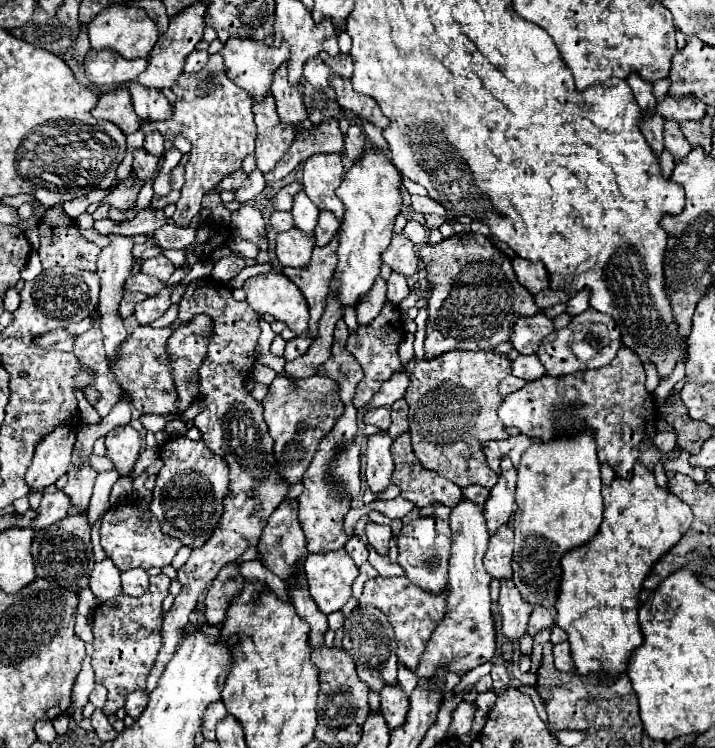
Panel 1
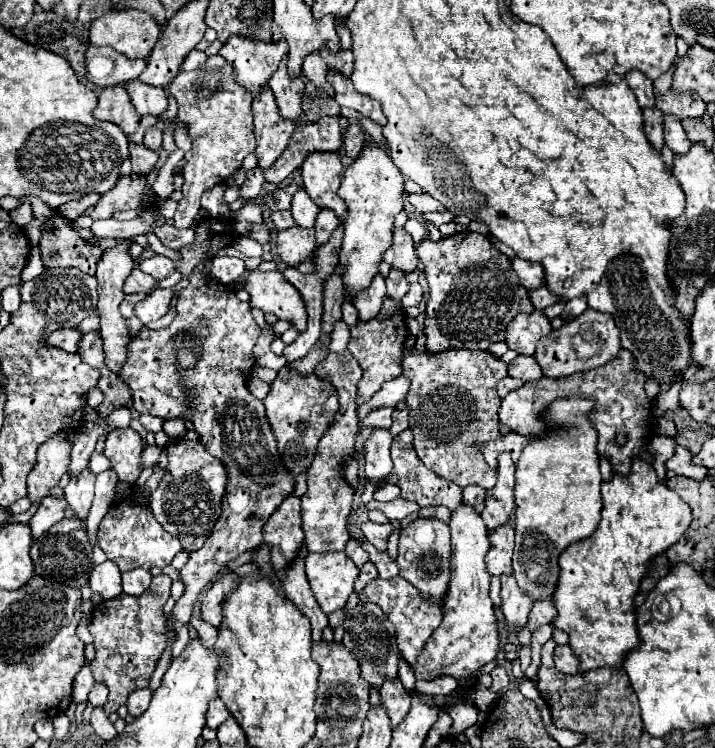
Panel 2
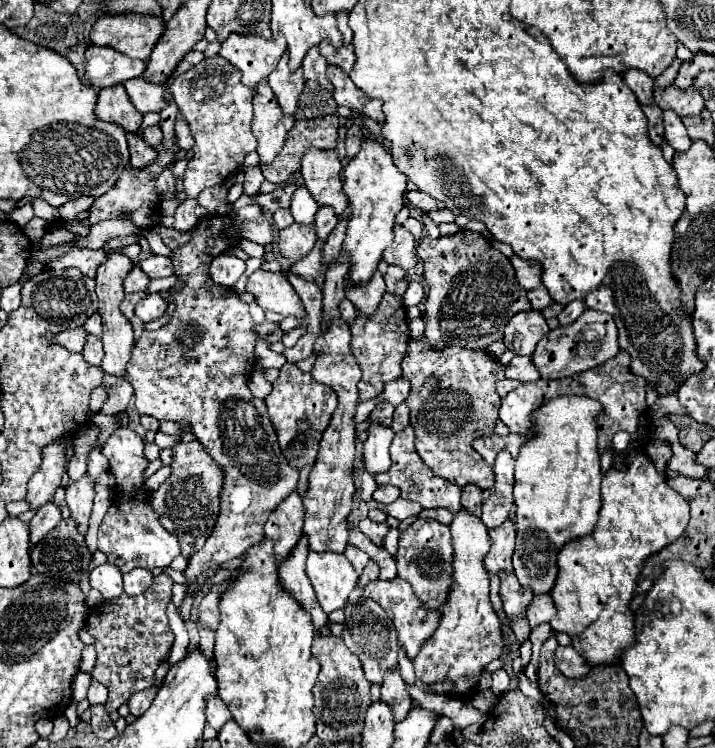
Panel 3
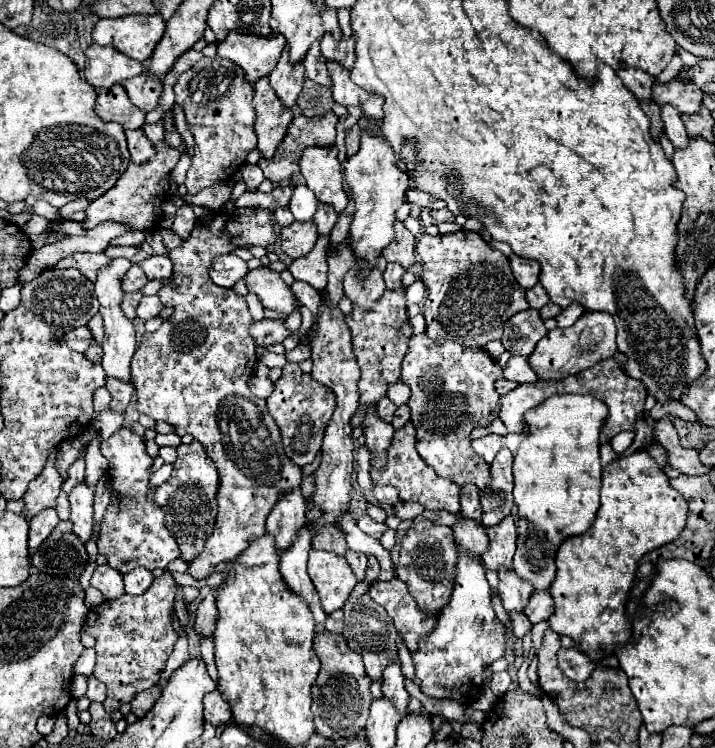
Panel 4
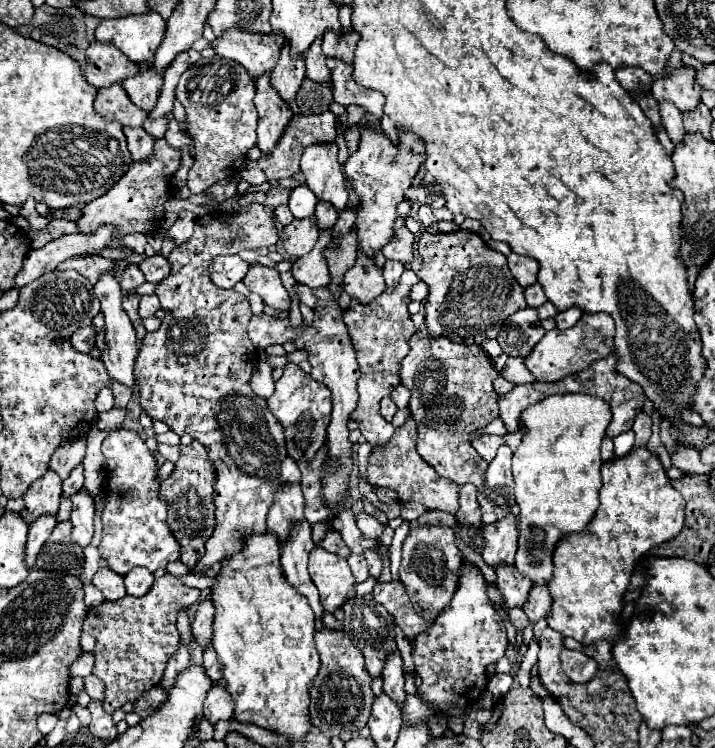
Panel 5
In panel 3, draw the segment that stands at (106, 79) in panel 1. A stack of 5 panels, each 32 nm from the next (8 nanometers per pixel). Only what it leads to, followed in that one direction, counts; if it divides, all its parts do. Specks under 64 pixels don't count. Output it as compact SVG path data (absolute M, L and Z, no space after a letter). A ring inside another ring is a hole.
M88 46L86 50L86 80L96 88L108 88L126 80L138 78L146 64L132 60L108 46Z

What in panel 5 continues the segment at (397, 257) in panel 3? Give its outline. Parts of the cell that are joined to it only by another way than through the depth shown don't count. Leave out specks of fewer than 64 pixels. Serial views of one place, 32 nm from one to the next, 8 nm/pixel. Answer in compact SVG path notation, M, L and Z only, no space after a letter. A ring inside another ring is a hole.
M398 218L394 222L394 236L382 248L382 254L388 260L402 262L404 266L408 266L414 260L414 234L404 226L404 220L402 218Z

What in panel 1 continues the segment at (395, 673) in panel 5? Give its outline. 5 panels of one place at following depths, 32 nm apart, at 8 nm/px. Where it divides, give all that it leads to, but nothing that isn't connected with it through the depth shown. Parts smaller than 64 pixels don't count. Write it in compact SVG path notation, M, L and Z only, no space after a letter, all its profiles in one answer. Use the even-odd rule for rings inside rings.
M384 686L380 692L380 702L382 702L380 712L384 712L384 720L388 724L388 730L394 732L406 720L408 696L398 686Z

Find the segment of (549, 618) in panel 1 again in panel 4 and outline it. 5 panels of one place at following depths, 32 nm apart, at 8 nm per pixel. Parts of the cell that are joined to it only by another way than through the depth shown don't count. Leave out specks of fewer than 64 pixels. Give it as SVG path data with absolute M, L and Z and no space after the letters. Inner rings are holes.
M534 592L528 606L524 608L524 614L528 616L530 624L534 626L542 620L548 620L552 616L552 608L554 608L554 602L548 592Z

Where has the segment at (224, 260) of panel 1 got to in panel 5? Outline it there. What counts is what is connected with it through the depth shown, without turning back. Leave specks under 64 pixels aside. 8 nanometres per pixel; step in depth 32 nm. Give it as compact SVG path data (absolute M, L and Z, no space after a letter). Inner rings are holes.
M216 256L210 264L210 278L220 288L234 288L234 284L246 276L248 268L248 262L240 256Z

